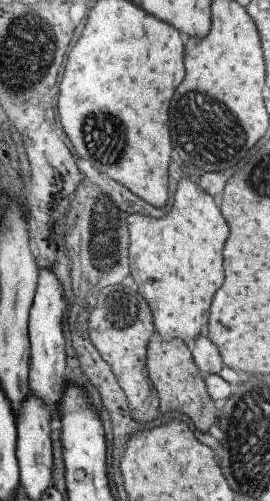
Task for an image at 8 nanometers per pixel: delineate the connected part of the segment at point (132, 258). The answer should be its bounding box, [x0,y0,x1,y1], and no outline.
[128,179,227,346]

